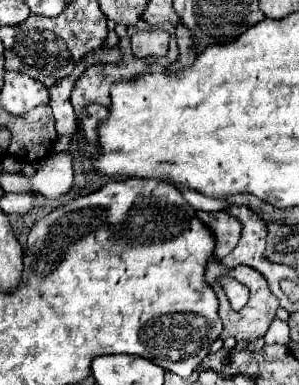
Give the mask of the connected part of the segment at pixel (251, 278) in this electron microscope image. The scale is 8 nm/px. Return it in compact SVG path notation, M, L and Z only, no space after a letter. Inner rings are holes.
M211 262L211 264L207 266L207 282L213 286L213 290L217 292L217 298L219 298L219 316L221 316L221 320L223 320L223 324L225 324L225 330L223 330L221 338L233 336L233 338L237 338L237 340L249 340L249 342L253 342L255 338L265 336L265 332L269 330L269 326L271 326L273 318L275 318L275 310L279 308L279 302L277 302L275 294L269 290L267 280L265 280L257 270L253 270L253 268L249 268L249 266L237 266L237 268L231 268L231 270L229 270L229 268L225 268L225 266L217 264L217 262ZM221 276L233 278L233 280L237 280L237 282L249 286L251 298L249 298L249 302L247 302L247 306L245 306L243 310L235 312L235 310L231 308L231 304L227 302L227 298L223 296L223 288L221 288L221 284L219 284L219 278L221 278Z

